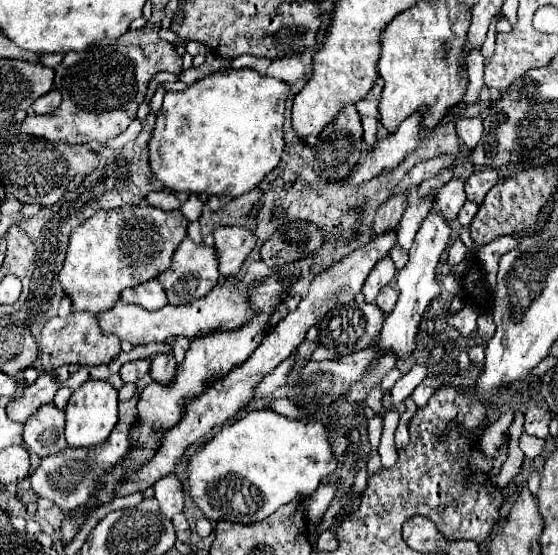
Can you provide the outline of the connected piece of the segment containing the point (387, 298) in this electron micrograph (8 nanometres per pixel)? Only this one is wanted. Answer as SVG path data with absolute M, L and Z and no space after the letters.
M383 287L381 293L377 295L375 299L375 305L383 311L383 313L389 313L397 303L397 291L393 287Z

